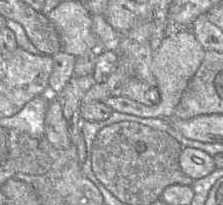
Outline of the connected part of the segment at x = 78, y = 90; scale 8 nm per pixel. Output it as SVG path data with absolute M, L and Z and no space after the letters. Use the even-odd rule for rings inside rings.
M92 74L78 77L73 76L61 93L63 115L67 122L71 144L76 147L80 138L81 114L80 107L83 97L90 87L95 84Z

